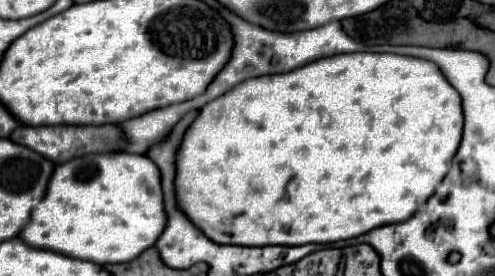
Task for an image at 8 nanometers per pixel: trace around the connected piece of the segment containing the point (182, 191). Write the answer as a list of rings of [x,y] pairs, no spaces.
[[[350,53],[332,55],[288,73],[260,75],[256,79],[236,85],[222,97],[206,103],[184,135],[182,151],[176,159],[176,199],[190,221],[200,227],[214,243],[262,247],[262,245],[306,245],[306,243],[334,243],[368,233],[376,227],[400,223],[410,219],[434,193],[446,177],[450,163],[462,141],[462,103],[460,93],[442,77],[438,65],[418,57],[390,55],[390,53]]]

